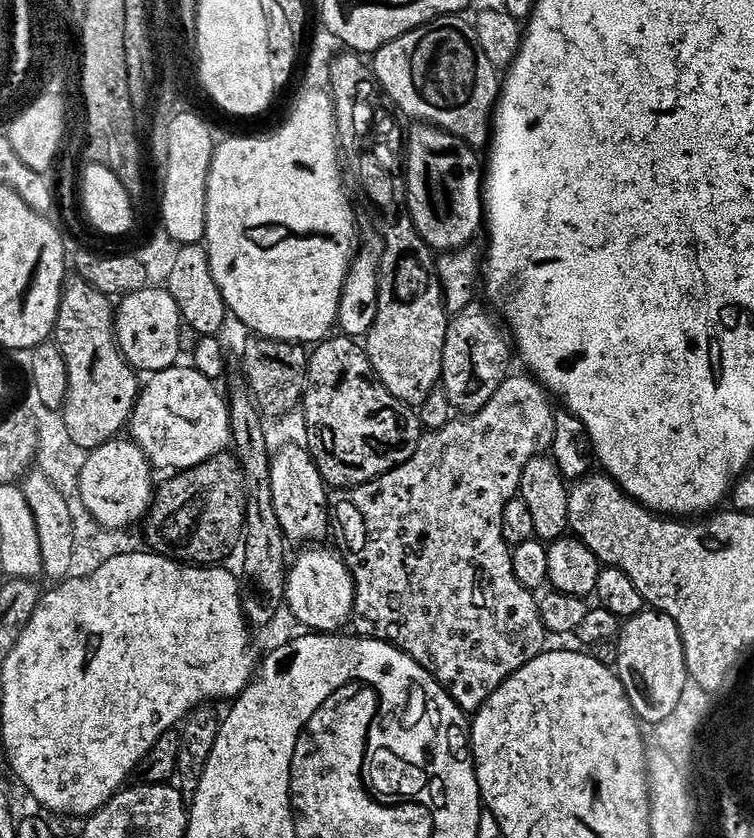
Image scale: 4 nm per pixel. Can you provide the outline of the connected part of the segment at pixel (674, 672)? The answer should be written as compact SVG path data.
M643 610L637 616L625 619L615 648L616 664L614 663L614 671L619 676L622 686L628 689L628 700L633 706L638 706L639 711L644 713L660 712L665 707L664 712L667 708L673 709L679 705L684 681L688 679L689 674L688 669L684 666L682 634L678 630L674 618L670 618L665 612Z

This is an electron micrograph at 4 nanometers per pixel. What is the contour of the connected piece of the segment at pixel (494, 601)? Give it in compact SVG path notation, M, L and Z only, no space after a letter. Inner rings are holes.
M509 375L502 382L498 392L490 399L486 406L482 407L473 416L454 418L442 430L437 432L425 431L418 442L418 450L414 450L414 458L410 458L402 466L390 470L385 476L379 476L377 480L371 480L368 484L360 484L356 488L336 490L331 493L330 500L334 505L334 520L340 523L340 536L348 547L347 555L350 557L352 577L356 583L356 601L350 621L355 635L365 640L385 640L393 644L398 650L402 650L418 666L422 666L430 675L440 683L453 702L462 709L465 714L475 714L480 707L526 662L530 662L541 652L545 651L544 639L550 636L544 627L540 617L540 605L533 589L522 586L514 574L512 565L512 548L504 539L504 511L511 500L517 499L523 471L527 463L535 456L547 453L552 447L552 438L555 434L556 412L552 408L553 401L543 384L531 375Z

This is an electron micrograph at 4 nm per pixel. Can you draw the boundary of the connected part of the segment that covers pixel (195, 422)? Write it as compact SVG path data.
M172 365L147 379L129 420L129 437L158 470L188 471L225 453L233 445L227 399L218 392L218 386L194 366L182 365Z

